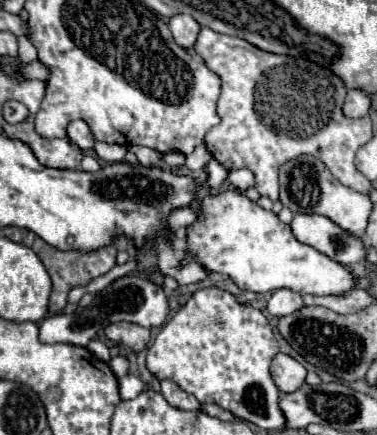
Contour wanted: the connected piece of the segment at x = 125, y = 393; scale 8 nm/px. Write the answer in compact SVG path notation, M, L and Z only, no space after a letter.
M125 375L119 381L119 393L121 399L135 399L143 391L143 381L139 375Z

